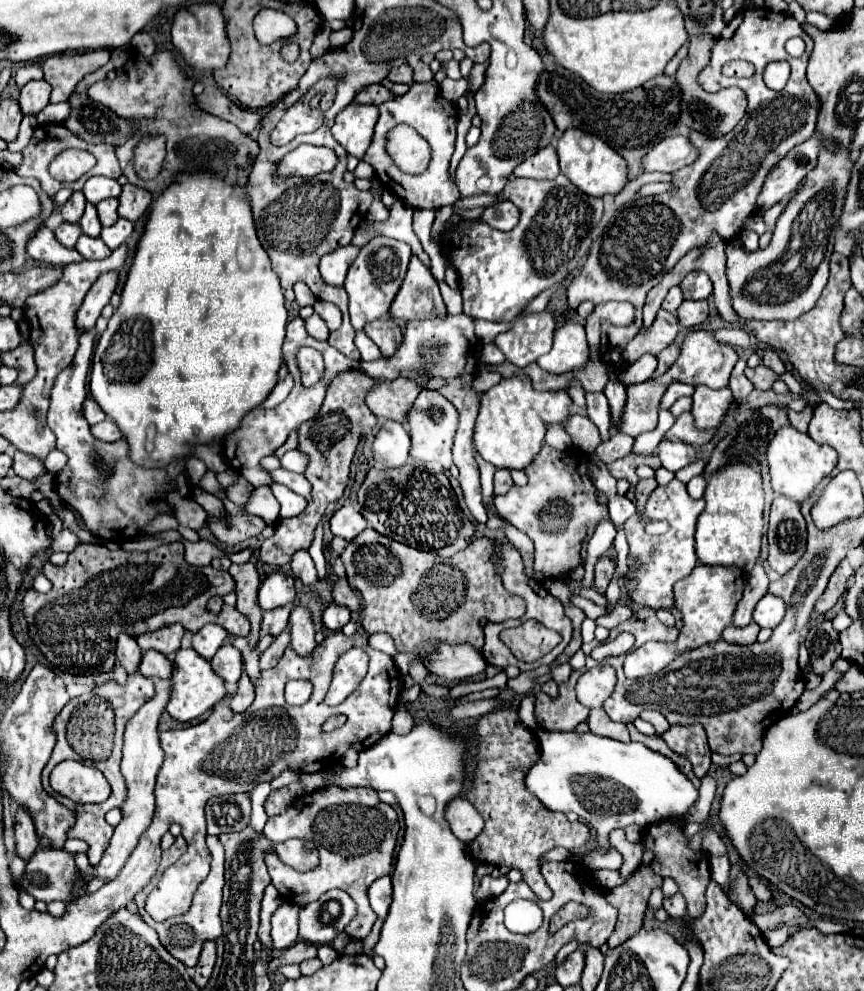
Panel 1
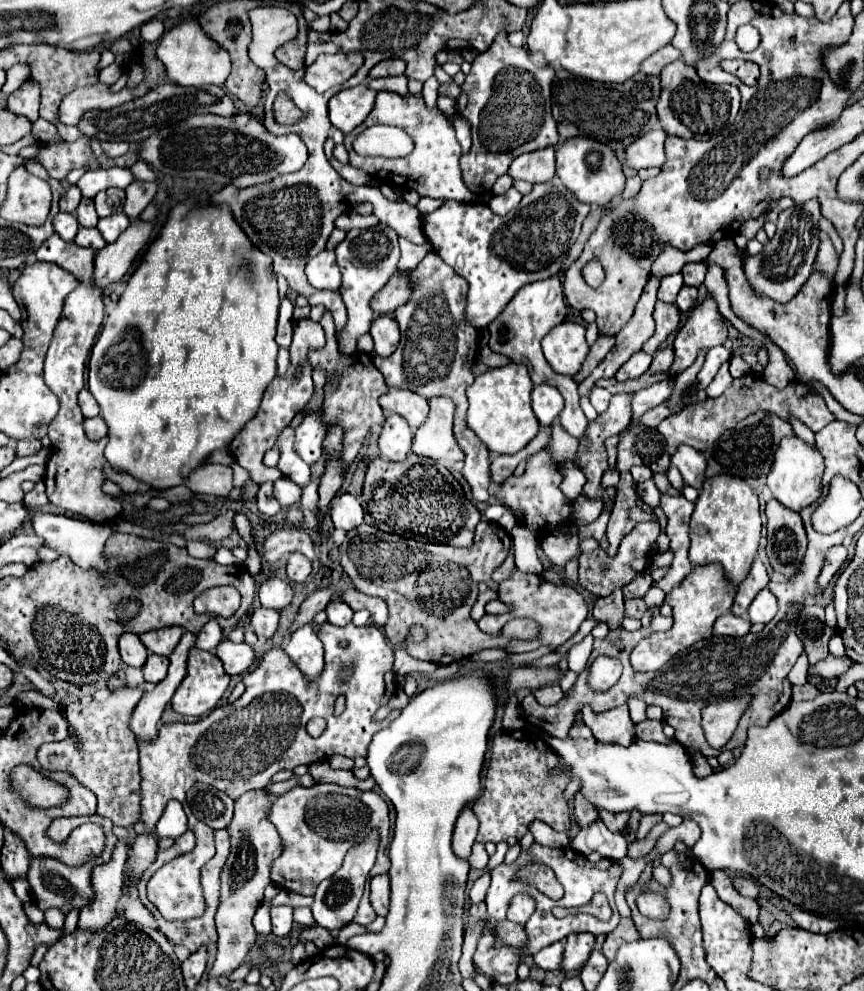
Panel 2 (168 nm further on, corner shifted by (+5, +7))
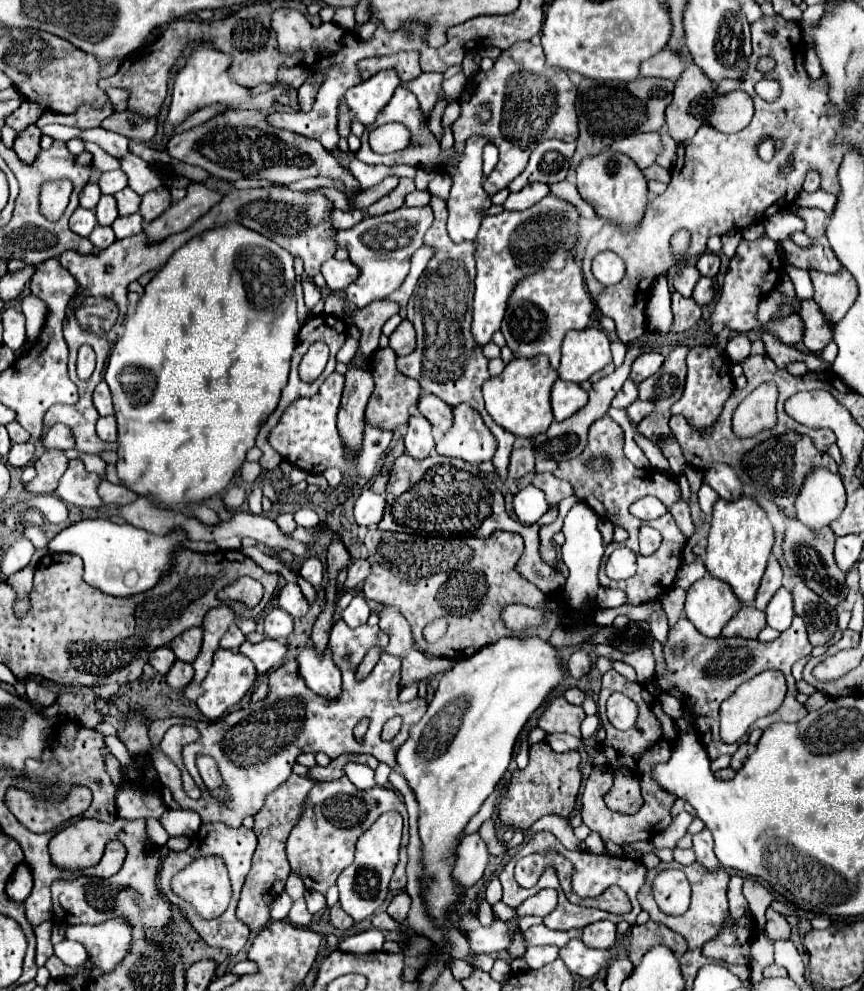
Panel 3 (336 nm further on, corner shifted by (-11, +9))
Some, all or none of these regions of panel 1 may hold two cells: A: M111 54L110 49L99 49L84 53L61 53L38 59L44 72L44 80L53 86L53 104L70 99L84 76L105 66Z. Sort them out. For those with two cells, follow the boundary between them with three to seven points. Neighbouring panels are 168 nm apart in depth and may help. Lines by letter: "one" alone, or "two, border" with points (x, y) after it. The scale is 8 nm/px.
A: one

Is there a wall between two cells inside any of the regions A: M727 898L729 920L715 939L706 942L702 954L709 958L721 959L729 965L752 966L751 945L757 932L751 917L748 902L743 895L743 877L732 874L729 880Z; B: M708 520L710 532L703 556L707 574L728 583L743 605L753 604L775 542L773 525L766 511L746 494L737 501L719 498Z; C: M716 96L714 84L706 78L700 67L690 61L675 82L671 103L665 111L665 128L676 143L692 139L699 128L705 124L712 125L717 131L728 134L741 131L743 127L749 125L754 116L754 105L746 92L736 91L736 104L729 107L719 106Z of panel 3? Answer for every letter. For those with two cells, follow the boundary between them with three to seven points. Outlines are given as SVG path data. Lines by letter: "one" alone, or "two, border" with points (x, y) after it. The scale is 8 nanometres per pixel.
A: one
B: one
C: one

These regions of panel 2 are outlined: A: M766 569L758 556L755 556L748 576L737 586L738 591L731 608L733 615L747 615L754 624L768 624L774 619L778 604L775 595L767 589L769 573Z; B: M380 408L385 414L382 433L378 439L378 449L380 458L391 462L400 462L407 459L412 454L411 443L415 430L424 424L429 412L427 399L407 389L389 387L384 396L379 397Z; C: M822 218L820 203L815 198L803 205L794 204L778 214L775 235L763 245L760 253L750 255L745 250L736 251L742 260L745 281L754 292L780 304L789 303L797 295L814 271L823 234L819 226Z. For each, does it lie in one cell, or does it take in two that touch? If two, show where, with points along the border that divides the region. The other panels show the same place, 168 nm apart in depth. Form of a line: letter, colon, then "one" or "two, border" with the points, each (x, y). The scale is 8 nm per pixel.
A: two, border (766, 588), (751, 601), (746, 611), (747, 614)
B: two, border (386, 415), (388, 413), (399, 414), (413, 431)
C: one

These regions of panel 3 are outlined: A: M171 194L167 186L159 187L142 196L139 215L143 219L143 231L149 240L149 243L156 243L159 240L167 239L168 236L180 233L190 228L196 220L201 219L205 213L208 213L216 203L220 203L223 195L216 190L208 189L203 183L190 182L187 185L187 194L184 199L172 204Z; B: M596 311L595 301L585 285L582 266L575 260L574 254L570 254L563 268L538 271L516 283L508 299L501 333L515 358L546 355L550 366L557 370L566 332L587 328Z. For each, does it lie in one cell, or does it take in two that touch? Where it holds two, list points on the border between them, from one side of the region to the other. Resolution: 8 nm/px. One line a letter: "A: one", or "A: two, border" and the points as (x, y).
A: two, border (173, 204), (158, 217), (144, 225)
B: one

